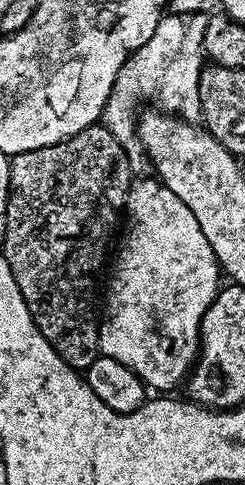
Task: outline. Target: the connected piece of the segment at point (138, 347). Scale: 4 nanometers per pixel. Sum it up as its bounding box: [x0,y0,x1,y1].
[100,175,222,391]

